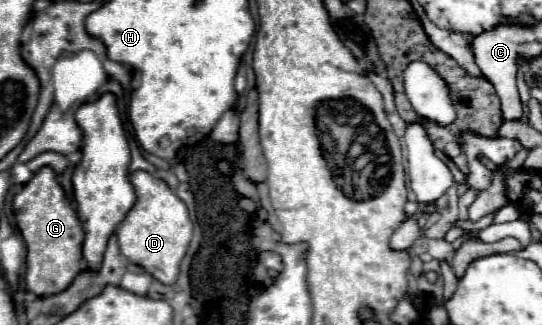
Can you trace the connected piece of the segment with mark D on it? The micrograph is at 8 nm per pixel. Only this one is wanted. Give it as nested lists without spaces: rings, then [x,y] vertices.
[[[144,170],[132,172],[130,180],[136,188],[138,200],[115,230],[120,252],[126,256],[126,260],[142,266],[162,284],[174,284],[178,278],[180,262],[192,238],[192,220],[188,216],[188,208],[164,180]]]

